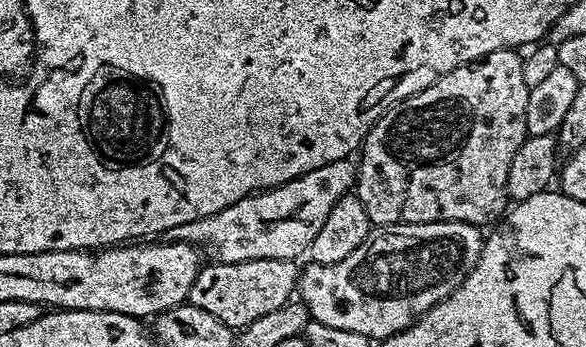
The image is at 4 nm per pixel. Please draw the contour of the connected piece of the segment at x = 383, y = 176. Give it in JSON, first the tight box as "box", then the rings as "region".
{"box":[354,49,530,228],"region":[[[515,49],[490,52],[485,58],[446,72],[446,76],[434,80],[434,84],[430,84],[430,88],[422,88],[422,92],[397,102],[372,125],[358,154],[354,193],[357,198],[362,200],[362,208],[366,208],[366,216],[370,216],[373,227],[395,226],[398,222],[465,222],[471,226],[484,228],[487,227],[487,222],[495,223],[505,213],[510,202],[507,190],[510,164],[513,163],[514,154],[518,148],[529,136],[526,128],[526,100],[530,88],[526,84],[526,80],[522,80],[523,63],[523,57]]]}

